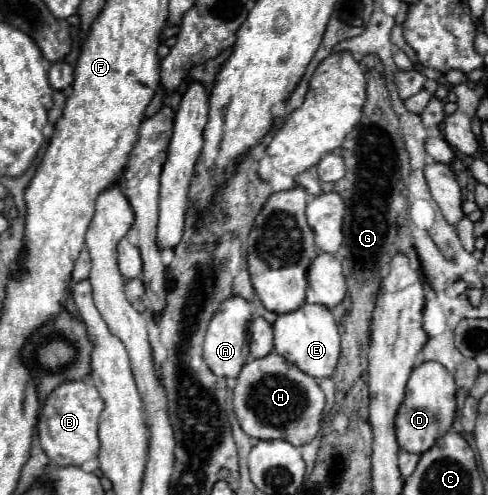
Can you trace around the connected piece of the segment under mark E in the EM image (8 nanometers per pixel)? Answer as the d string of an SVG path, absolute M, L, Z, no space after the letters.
M304 304L294 312L280 314L274 322L274 350L312 378L330 378L341 355L341 337L332 312L320 304Z

